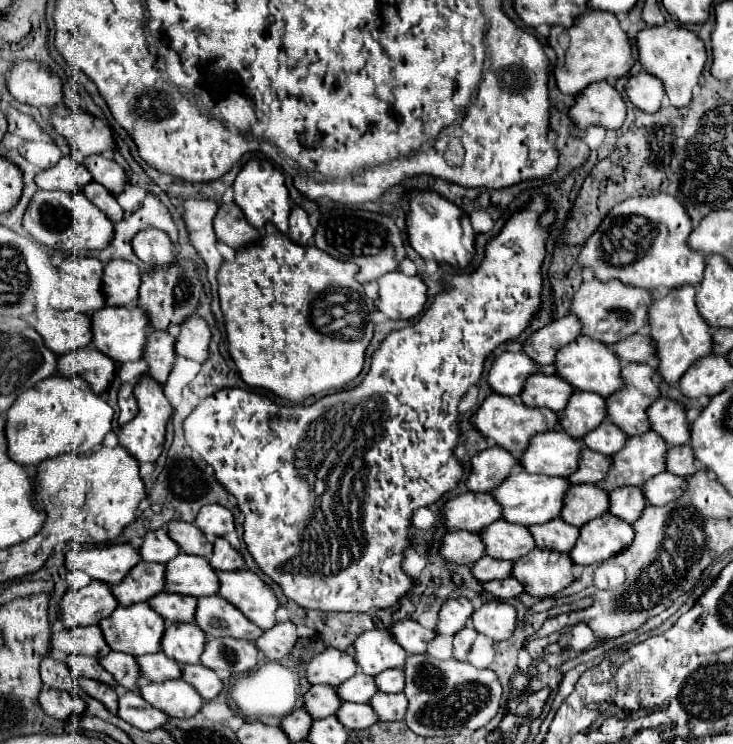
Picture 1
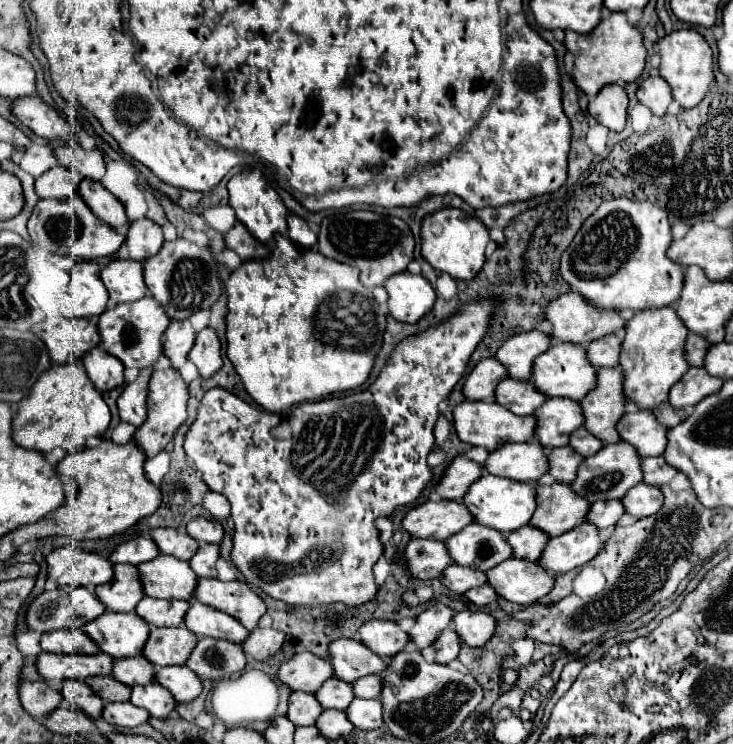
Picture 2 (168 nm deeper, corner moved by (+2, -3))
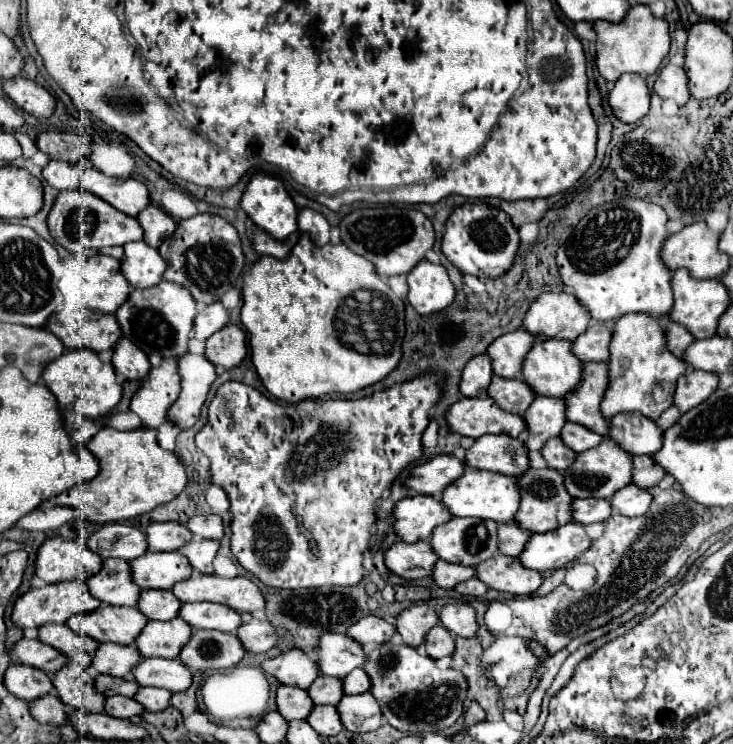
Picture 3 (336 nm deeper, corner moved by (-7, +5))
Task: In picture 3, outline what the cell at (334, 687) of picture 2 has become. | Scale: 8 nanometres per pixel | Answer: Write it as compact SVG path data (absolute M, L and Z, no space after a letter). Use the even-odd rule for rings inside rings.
M320 675L308 687L308 695L314 705L336 705L342 699L342 681L338 677Z

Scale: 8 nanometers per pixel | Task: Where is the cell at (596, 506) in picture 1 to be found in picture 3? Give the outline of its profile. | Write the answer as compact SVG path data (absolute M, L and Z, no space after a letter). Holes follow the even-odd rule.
M526 469L520 477L516 477L516 485L520 485L520 507L516 511L516 525L530 533L548 533L550 529L558 529L572 521L570 503L572 497L562 485L562 475L556 469Z

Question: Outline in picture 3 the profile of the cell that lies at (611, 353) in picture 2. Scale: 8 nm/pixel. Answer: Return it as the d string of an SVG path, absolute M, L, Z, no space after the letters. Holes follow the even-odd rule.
M592 323L580 337L576 337L576 341L572 343L572 353L580 361L608 361L610 339L610 329L606 329L602 323Z

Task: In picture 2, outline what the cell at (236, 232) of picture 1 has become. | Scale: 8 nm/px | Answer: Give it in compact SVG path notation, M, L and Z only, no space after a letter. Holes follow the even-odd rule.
M235 221L235 225L223 237L225 237L227 249L233 249L243 261L245 259L263 259L271 251L265 243L253 239L253 235L239 221Z

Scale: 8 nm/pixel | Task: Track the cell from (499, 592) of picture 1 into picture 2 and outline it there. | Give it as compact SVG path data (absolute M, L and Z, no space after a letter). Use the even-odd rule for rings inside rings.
M483 585L483 587L477 587L477 589L471 589L471 591L467 591L467 595L465 595L471 603L475 603L475 605L481 605L481 607L485 607L485 605L491 605L493 601L497 601L497 591L491 587L491 585Z

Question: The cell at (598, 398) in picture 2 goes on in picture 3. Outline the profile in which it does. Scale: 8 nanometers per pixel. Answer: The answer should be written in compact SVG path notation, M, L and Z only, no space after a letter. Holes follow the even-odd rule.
M584 363L580 383L576 385L576 389L572 389L570 393L564 395L566 397L564 403L566 403L566 417L568 417L568 421L580 423L580 425L584 425L586 429L592 429L598 435L608 435L610 423L600 413L600 401L604 397L606 385L608 385L608 367L606 367L606 363Z

